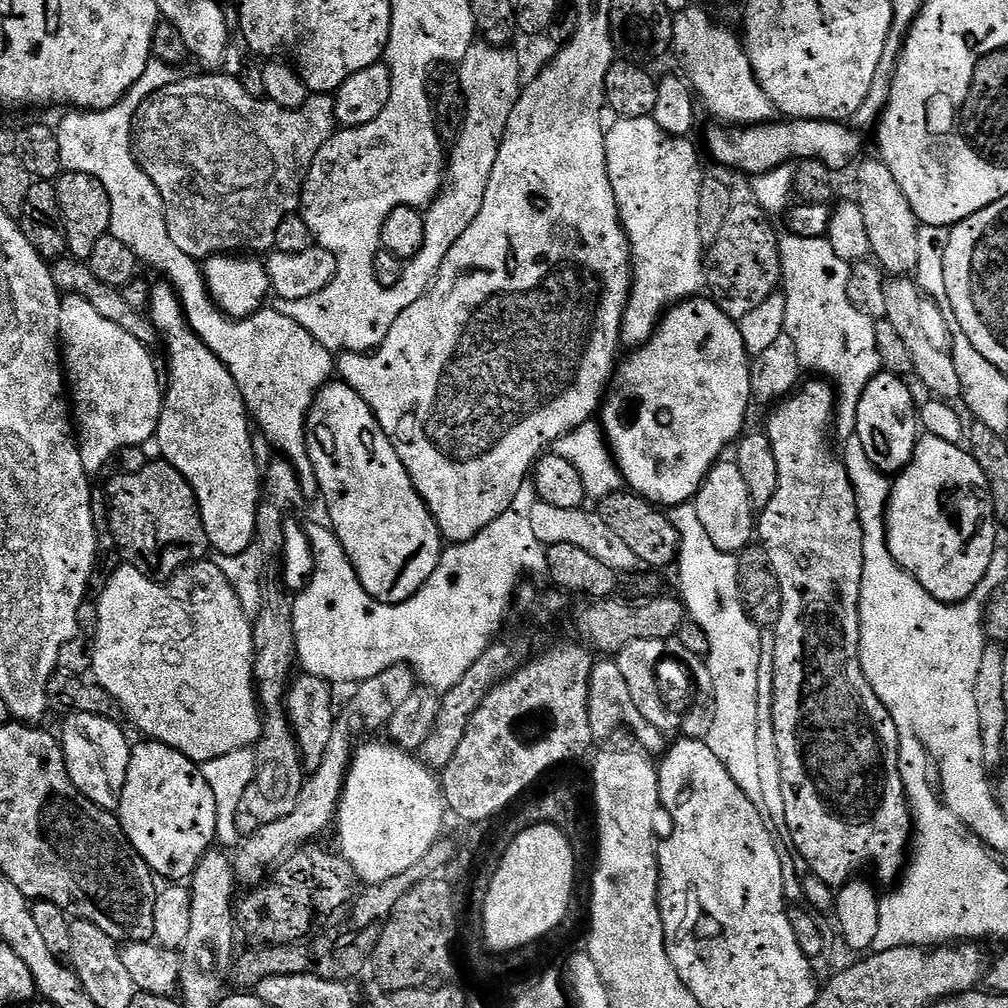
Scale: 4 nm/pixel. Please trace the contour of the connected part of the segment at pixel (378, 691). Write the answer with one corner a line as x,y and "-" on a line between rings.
405,665
391,667
374,678
363,680
357,685
352,702
348,708
346,718
341,717
335,728
328,748
323,755
320,768
314,772
300,789
299,800
294,810
282,819
264,824
254,832
249,833
248,839
233,857
232,865
235,877
239,880
249,880
252,886
259,885
267,870
280,862
288,852
317,839
337,815
337,808
344,788
344,779
348,773
353,757
354,743
351,732
358,732
361,728
376,730
387,727
394,714
398,712
406,699
412,693
411,683
406,683
408,670

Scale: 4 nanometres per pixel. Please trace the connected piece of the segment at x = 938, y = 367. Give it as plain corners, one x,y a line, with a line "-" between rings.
894,278
884,292
885,319
889,320
896,328
896,332
903,338
903,342
911,356
913,375
929,390
929,395
942,402
954,402
961,397
961,384
958,374
954,370
954,362
951,353
944,347
940,348
930,339
926,338
919,330
916,322
922,316
925,297
921,289
910,278

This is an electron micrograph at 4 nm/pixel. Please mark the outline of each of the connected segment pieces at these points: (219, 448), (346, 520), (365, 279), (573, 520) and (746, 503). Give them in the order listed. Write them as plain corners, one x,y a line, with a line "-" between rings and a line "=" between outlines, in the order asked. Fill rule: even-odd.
171,283
156,284
152,288
152,297
148,300
147,315
156,328
159,339
164,339
164,344
168,347
168,372
166,368
166,391
164,392
164,403
160,410
160,420
156,423
156,435
154,444
160,447
160,452
165,461
173,464
177,470
186,478
186,482
191,486
193,494
196,496
196,503
200,510
200,521
204,526
204,538
210,545
212,543
212,552
222,556
238,556
247,553
252,547
252,539
256,536
256,519
260,516
260,496
262,500
262,470
255,465
254,451
251,449
251,440
254,435
253,429
248,429
250,425
250,413
247,406
244,405
242,394
234,382
228,367
218,359
212,352
207,343
196,340
192,344
192,349
188,352
188,320
184,317
184,308
180,305
180,300
176,297
177,289
=
329,382
315,393
306,432
309,443
314,445
315,461
324,462
324,472
322,468
322,479
318,484
319,495
328,499
331,527
352,559
360,585
383,604
401,604
403,600
409,600
438,566
442,537
431,510
412,485
392,437
385,434
370,405
343,382
=
367,245
366,251
369,256
351,256
342,252
337,259
336,272
326,287
307,298
283,303
282,310
287,316
294,318
328,351
367,353
379,348
402,310
427,295
431,288
426,278
418,278
418,268
408,261
401,267
396,284
391,288
382,286
376,276
374,258
380,254
379,245
=
538,500
531,508
530,528
542,544
546,546
549,544
570,544
576,548
581,548
588,556
592,556
617,574
623,574
623,572
626,574
649,573
651,571
648,562
640,560
598,512
586,512
=
717,461
708,471
703,484
700,485
693,502
700,522
706,528
714,546
722,552
739,553
743,551
754,532
754,506
751,502
749,488
741,474
737,461

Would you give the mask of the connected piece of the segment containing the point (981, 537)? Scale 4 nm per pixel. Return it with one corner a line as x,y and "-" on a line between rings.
925,435
923,439
924,448
919,448
920,456
912,455
912,461
908,464
912,472
908,472
908,476
900,472
895,477
900,488
891,485
891,490
896,493
896,504
890,500
887,503
887,545
889,554
901,568
911,573
934,599
952,605
967,599
982,582
998,545
998,520
986,500
984,505
983,498
976,493
976,484
983,485
985,476
970,452
960,444
951,444
942,438

